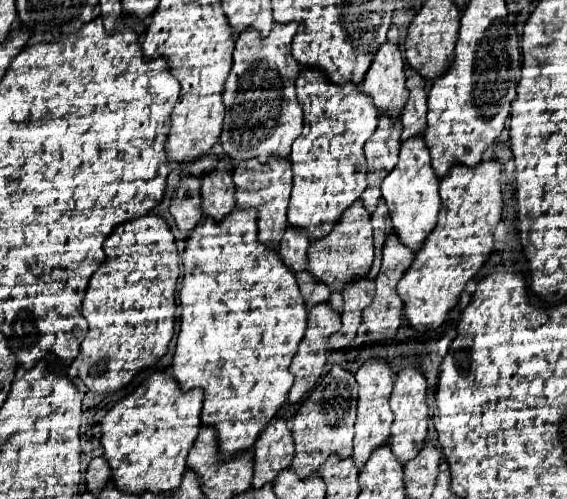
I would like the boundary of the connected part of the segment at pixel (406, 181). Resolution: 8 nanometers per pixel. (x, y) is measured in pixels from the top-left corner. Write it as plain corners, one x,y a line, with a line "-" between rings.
422,137
408,139
402,143
400,149
400,161
394,167
394,171
382,181
382,199
388,205
388,213
392,219
394,233
406,245
412,253
418,253
426,237
436,227
436,219
440,213
440,195
438,195
438,177
434,175
434,169
430,165
430,153
426,149
426,143

